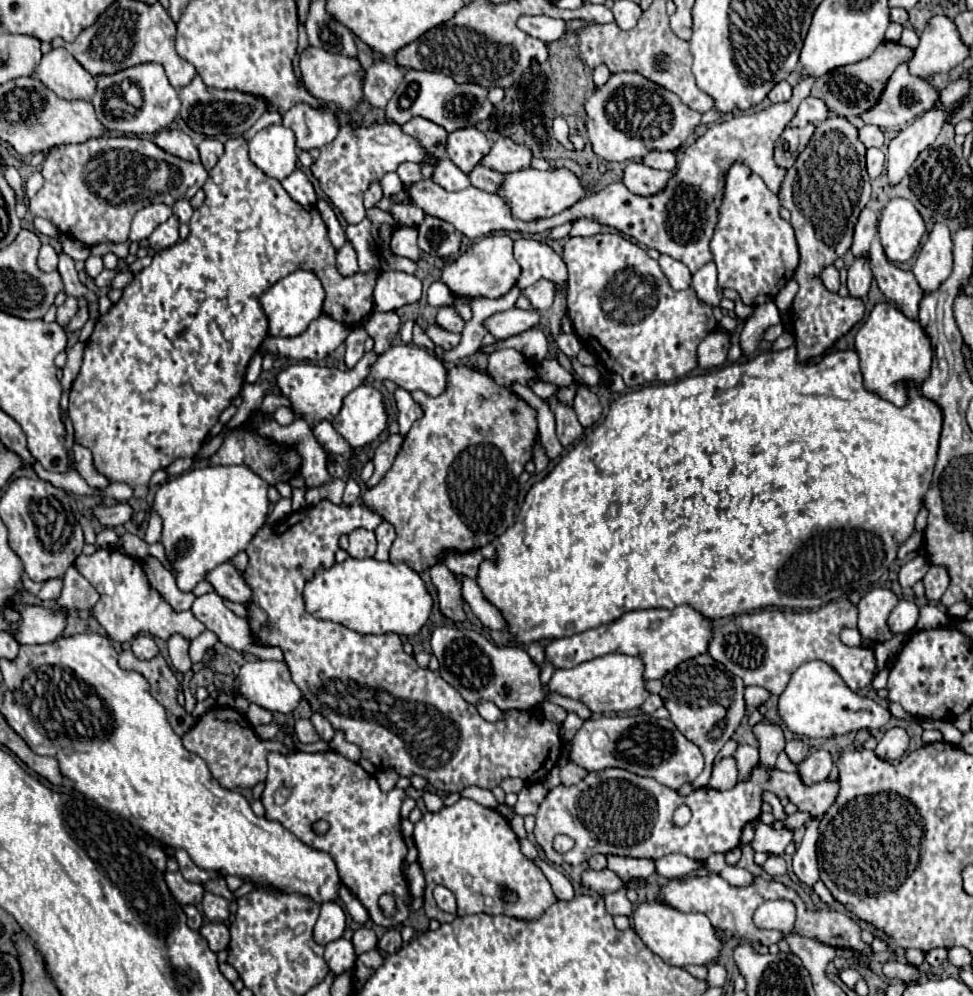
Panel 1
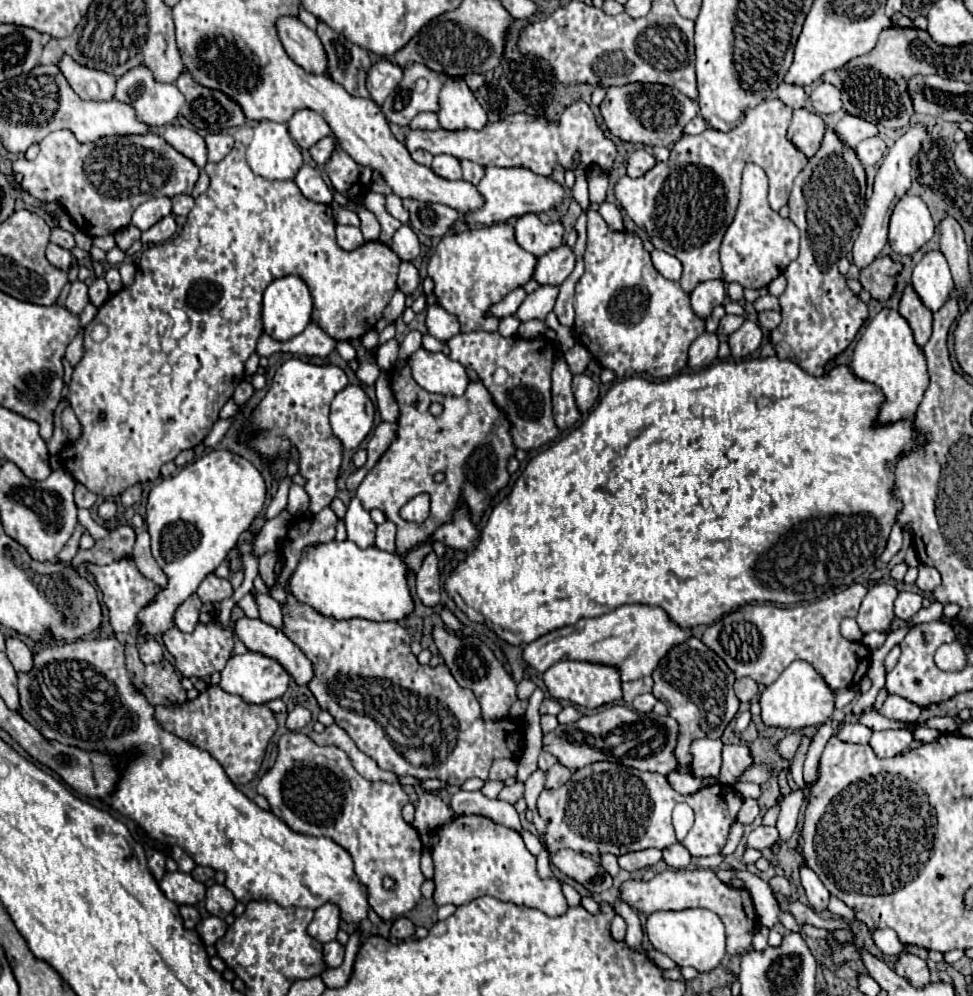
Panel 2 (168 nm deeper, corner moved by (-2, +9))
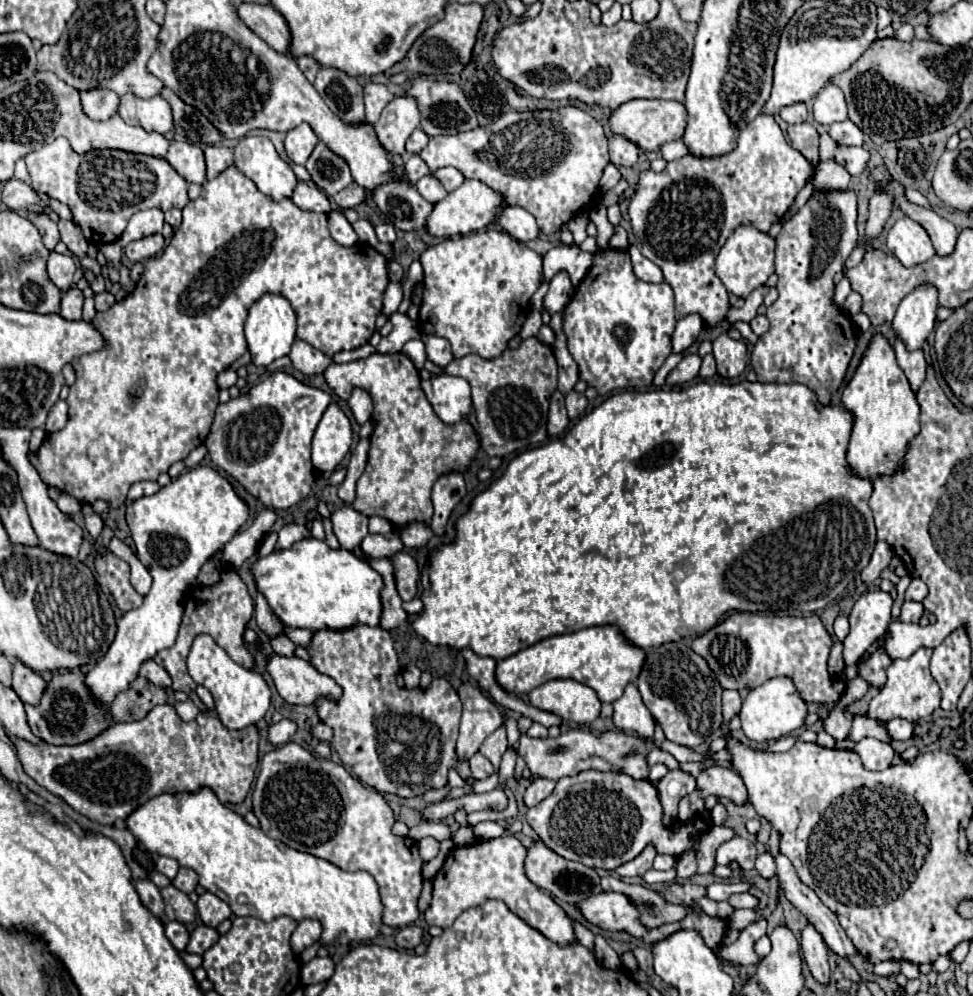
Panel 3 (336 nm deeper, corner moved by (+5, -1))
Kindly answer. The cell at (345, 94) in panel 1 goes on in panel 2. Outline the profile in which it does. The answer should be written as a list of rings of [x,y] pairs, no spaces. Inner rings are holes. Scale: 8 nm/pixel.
[[[280,16],[276,20],[276,30],[286,54],[296,64],[312,74],[326,74],[326,54],[316,32],[312,32],[296,16]]]

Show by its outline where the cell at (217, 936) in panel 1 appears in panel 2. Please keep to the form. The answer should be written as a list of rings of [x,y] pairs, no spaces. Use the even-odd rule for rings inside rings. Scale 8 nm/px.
[[[208,916],[208,918],[200,920],[198,926],[196,926],[196,932],[198,932],[198,936],[202,938],[202,942],[206,946],[210,946],[218,938],[222,938],[222,934],[226,934],[226,930],[228,930],[226,922],[222,918],[218,918],[218,916]]]

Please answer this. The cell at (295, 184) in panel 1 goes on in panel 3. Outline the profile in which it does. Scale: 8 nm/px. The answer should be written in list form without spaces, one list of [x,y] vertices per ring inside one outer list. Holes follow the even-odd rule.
[[[297,182],[291,200],[301,208],[301,210],[311,210],[311,212],[329,212],[331,210],[331,202],[325,196],[325,192],[321,192],[317,186],[311,186],[307,182]]]

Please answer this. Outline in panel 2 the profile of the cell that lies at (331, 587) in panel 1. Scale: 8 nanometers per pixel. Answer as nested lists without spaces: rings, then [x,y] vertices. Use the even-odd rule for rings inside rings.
[[[352,498],[346,508],[348,540],[332,540],[316,546],[306,546],[302,550],[296,570],[286,580],[284,590],[292,594],[300,604],[310,606],[318,614],[332,616],[338,620],[366,618],[382,622],[400,620],[410,614],[414,604],[408,590],[406,566],[402,564],[398,554],[390,554],[374,546],[374,530],[376,524],[372,522],[370,514],[362,508],[358,498]]]

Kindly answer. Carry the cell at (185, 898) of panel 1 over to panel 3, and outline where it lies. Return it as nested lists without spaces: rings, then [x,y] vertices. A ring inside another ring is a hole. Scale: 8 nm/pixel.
[[[173,884],[161,888],[161,896],[165,900],[165,916],[167,920],[177,920],[177,922],[193,922],[197,908],[189,900],[185,892],[179,892]]]

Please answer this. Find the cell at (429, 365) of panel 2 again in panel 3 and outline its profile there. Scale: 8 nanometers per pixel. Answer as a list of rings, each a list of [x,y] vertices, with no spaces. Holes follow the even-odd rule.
[[[431,376],[421,380],[421,388],[431,402],[435,414],[445,424],[455,424],[467,418],[471,410],[471,392],[465,378],[459,376]]]

